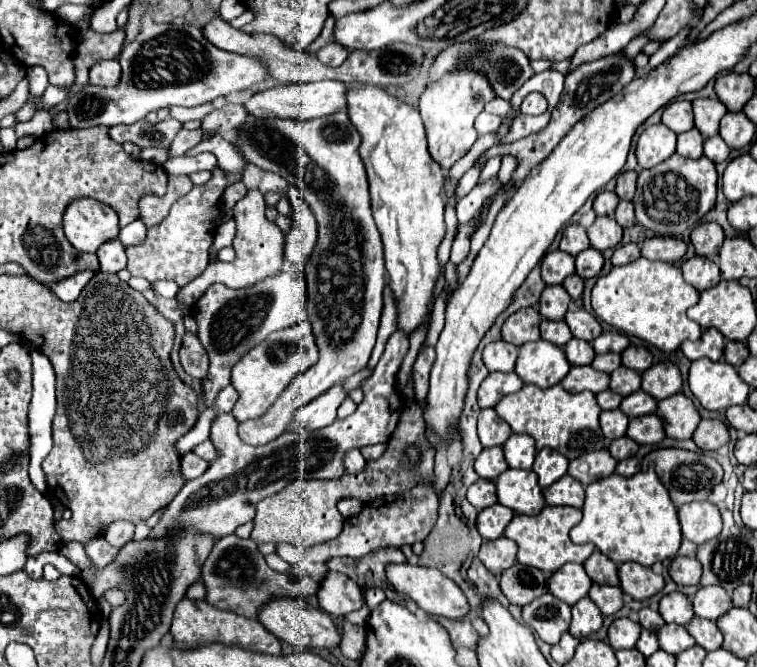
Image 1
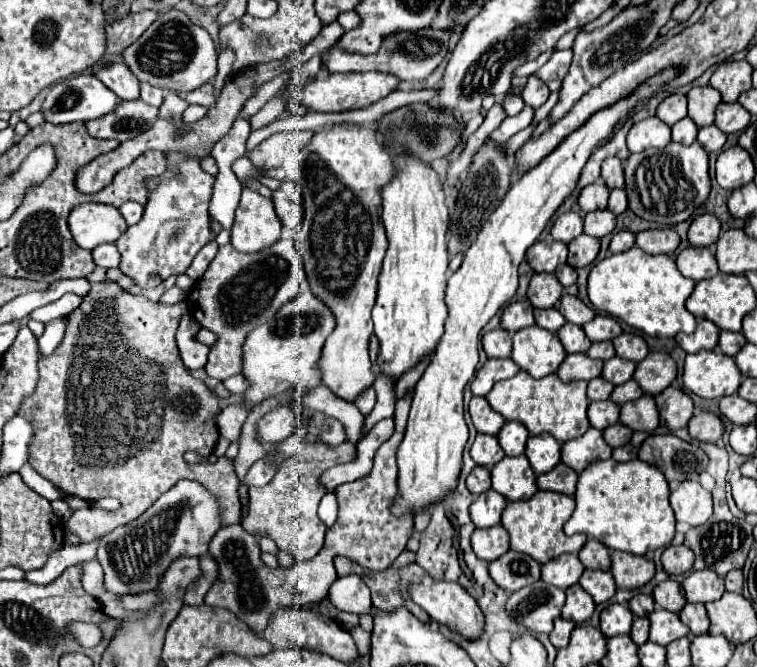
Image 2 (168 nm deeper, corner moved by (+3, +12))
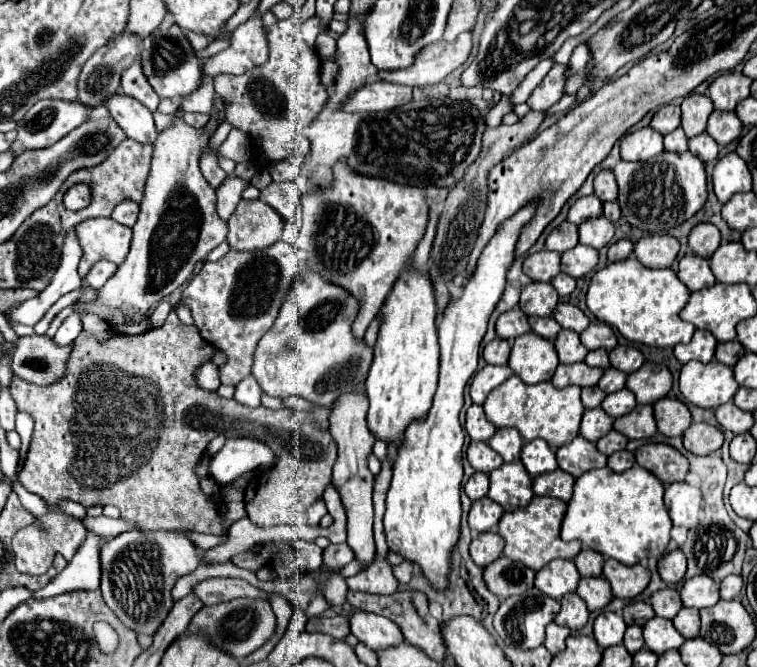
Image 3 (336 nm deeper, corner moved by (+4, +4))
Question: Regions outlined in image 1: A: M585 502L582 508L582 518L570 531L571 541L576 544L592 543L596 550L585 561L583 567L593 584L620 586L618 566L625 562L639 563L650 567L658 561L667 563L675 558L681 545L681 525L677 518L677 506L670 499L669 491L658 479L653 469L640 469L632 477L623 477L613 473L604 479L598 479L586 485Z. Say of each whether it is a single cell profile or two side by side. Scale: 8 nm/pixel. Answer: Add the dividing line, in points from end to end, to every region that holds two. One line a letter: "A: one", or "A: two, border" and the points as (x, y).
A: two, border (596, 550), (598, 549), (603, 552), (618, 565)

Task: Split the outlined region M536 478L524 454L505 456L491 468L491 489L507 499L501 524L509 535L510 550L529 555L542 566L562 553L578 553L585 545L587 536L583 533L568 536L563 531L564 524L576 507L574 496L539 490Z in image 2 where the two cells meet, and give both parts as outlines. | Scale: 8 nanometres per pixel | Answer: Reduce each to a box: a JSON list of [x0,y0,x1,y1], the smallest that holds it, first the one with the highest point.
[[491,454,539,502],[501,490,587,566]]

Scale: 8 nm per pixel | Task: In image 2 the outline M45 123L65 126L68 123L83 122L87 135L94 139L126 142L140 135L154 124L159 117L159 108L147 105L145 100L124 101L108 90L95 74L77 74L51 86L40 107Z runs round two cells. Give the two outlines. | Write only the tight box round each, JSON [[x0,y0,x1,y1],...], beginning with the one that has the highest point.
[[39,74,123,126],[83,98,159,142]]

